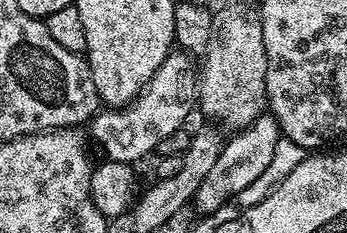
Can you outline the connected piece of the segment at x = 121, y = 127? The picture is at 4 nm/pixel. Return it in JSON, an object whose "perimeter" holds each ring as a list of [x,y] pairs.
{"perimeter":[[[173,51],[166,55],[162,67],[145,85],[143,93],[130,104],[115,111],[97,112],[94,118],[96,141],[105,149],[107,160],[136,163],[139,157],[156,149],[184,125],[184,120],[198,105],[198,73],[192,70],[193,54]]]}

